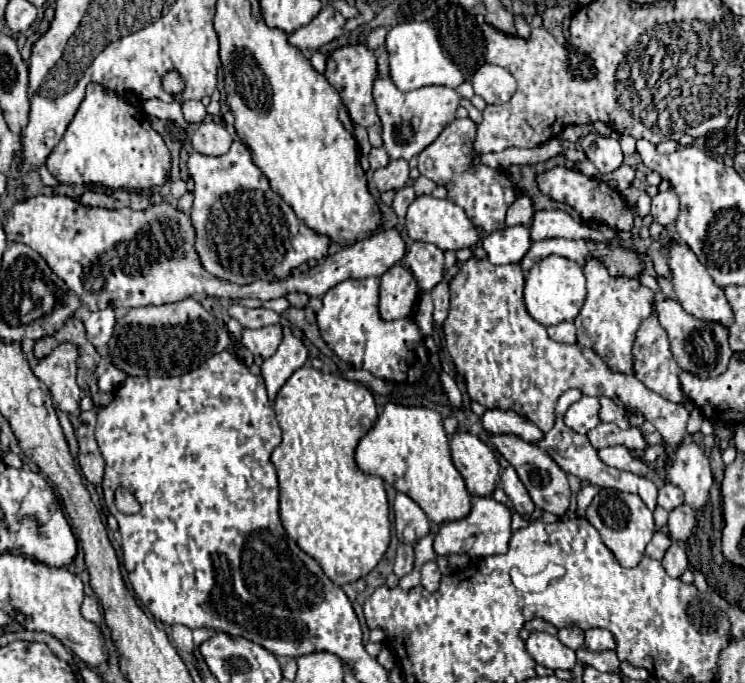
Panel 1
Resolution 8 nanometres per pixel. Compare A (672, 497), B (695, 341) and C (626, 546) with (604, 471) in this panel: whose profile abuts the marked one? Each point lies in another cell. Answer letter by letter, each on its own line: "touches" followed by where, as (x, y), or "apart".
A: touches (656, 496)
B: apart
C: touches (631, 493)

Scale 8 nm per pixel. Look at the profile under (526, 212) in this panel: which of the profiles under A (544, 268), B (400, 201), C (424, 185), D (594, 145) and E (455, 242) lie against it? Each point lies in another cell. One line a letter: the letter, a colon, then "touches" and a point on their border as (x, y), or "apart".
A: apart
B: apart
C: apart
D: apart
E: apart

